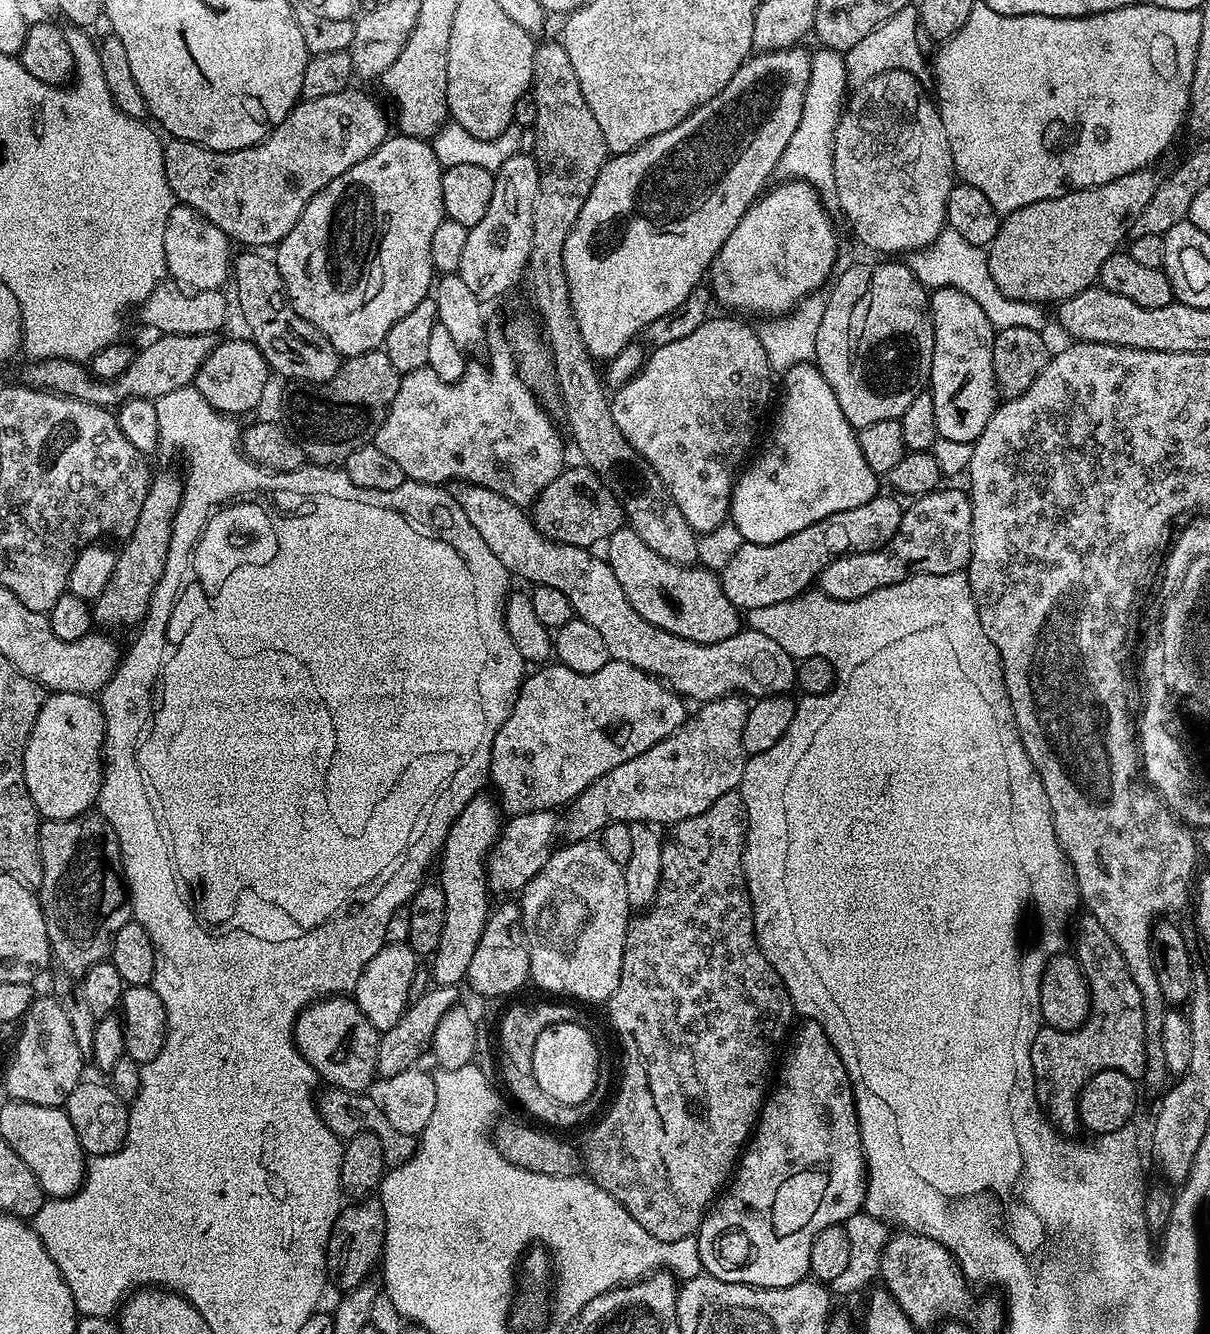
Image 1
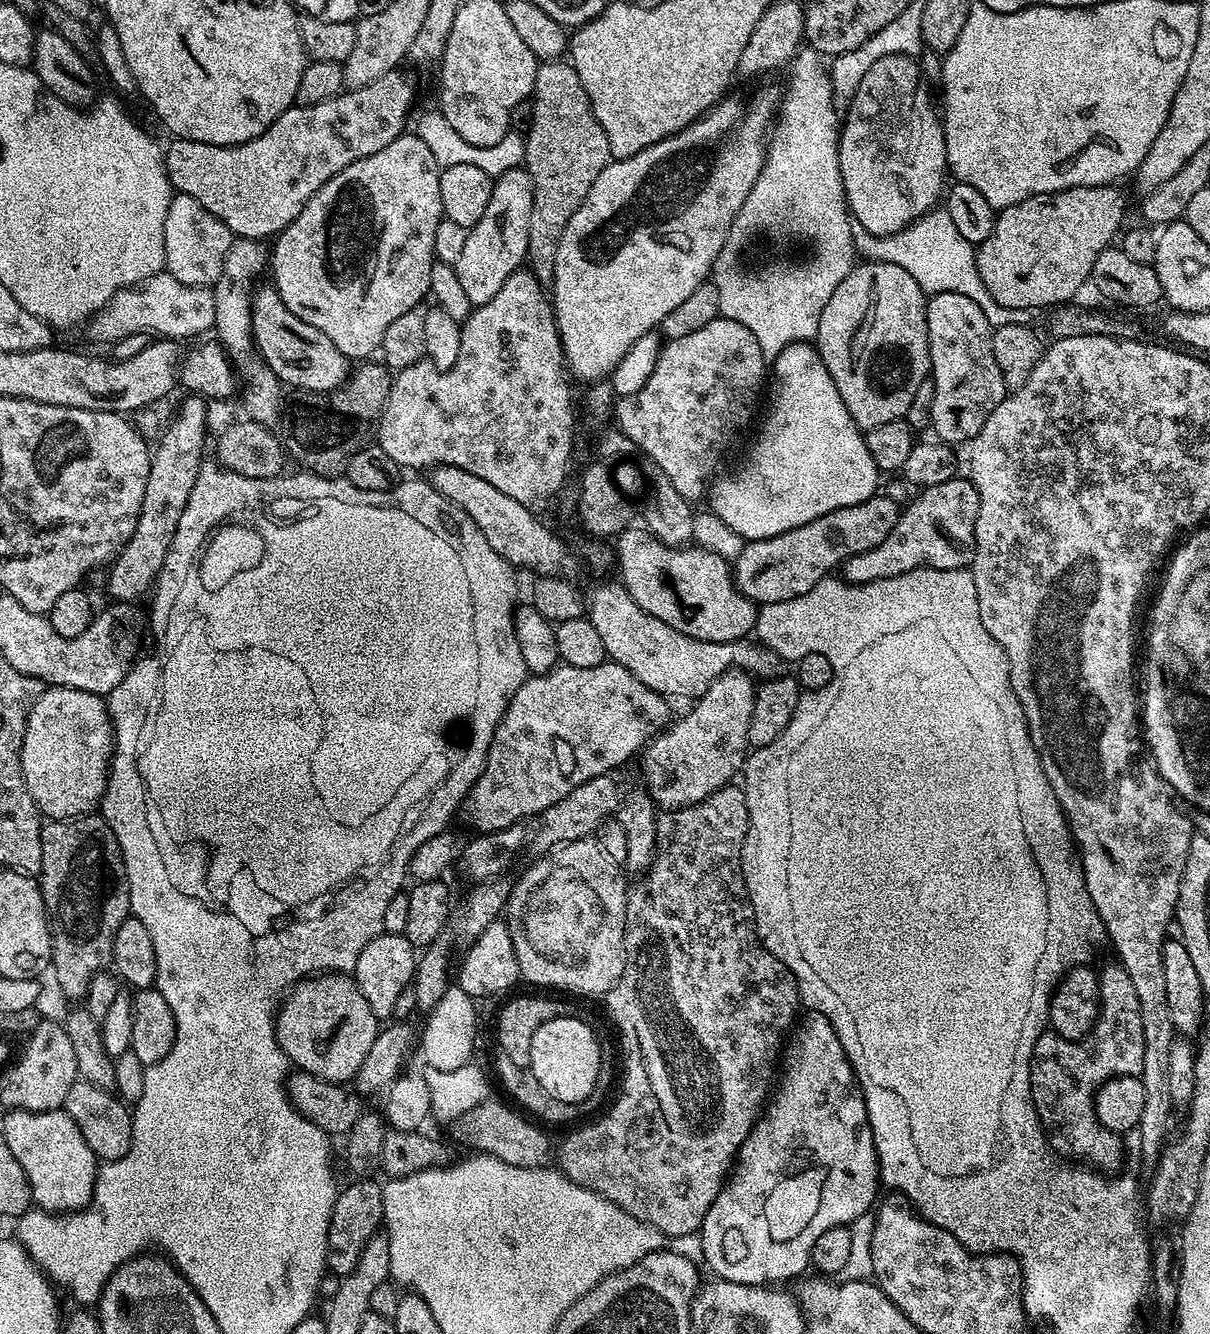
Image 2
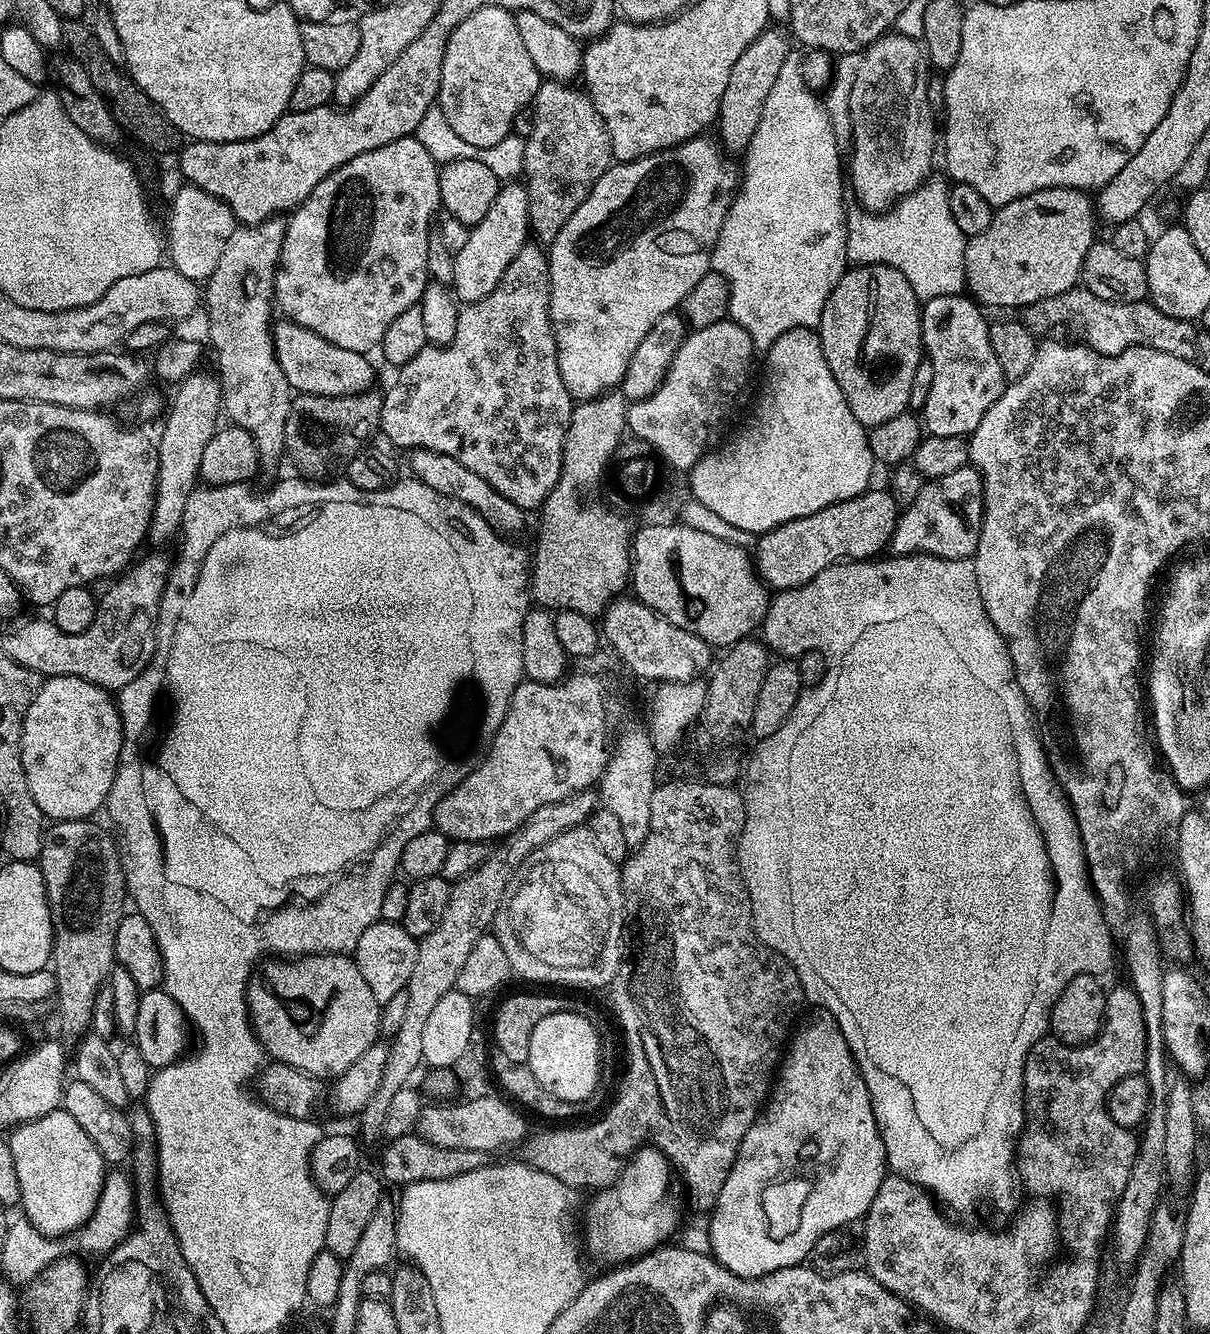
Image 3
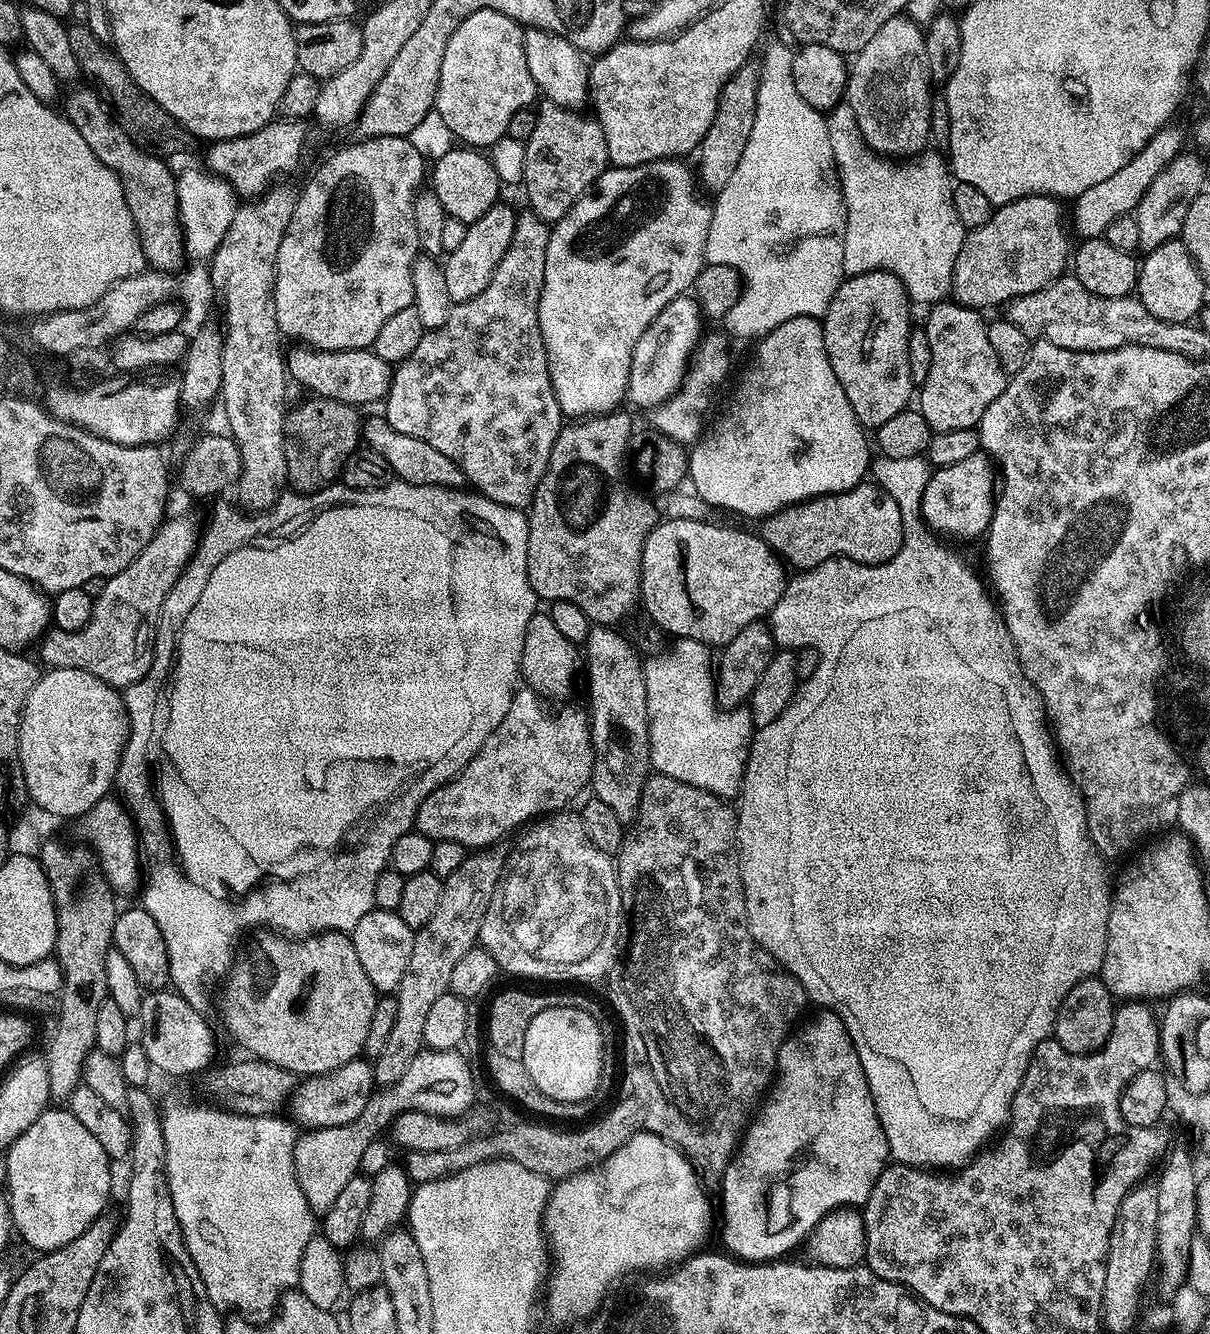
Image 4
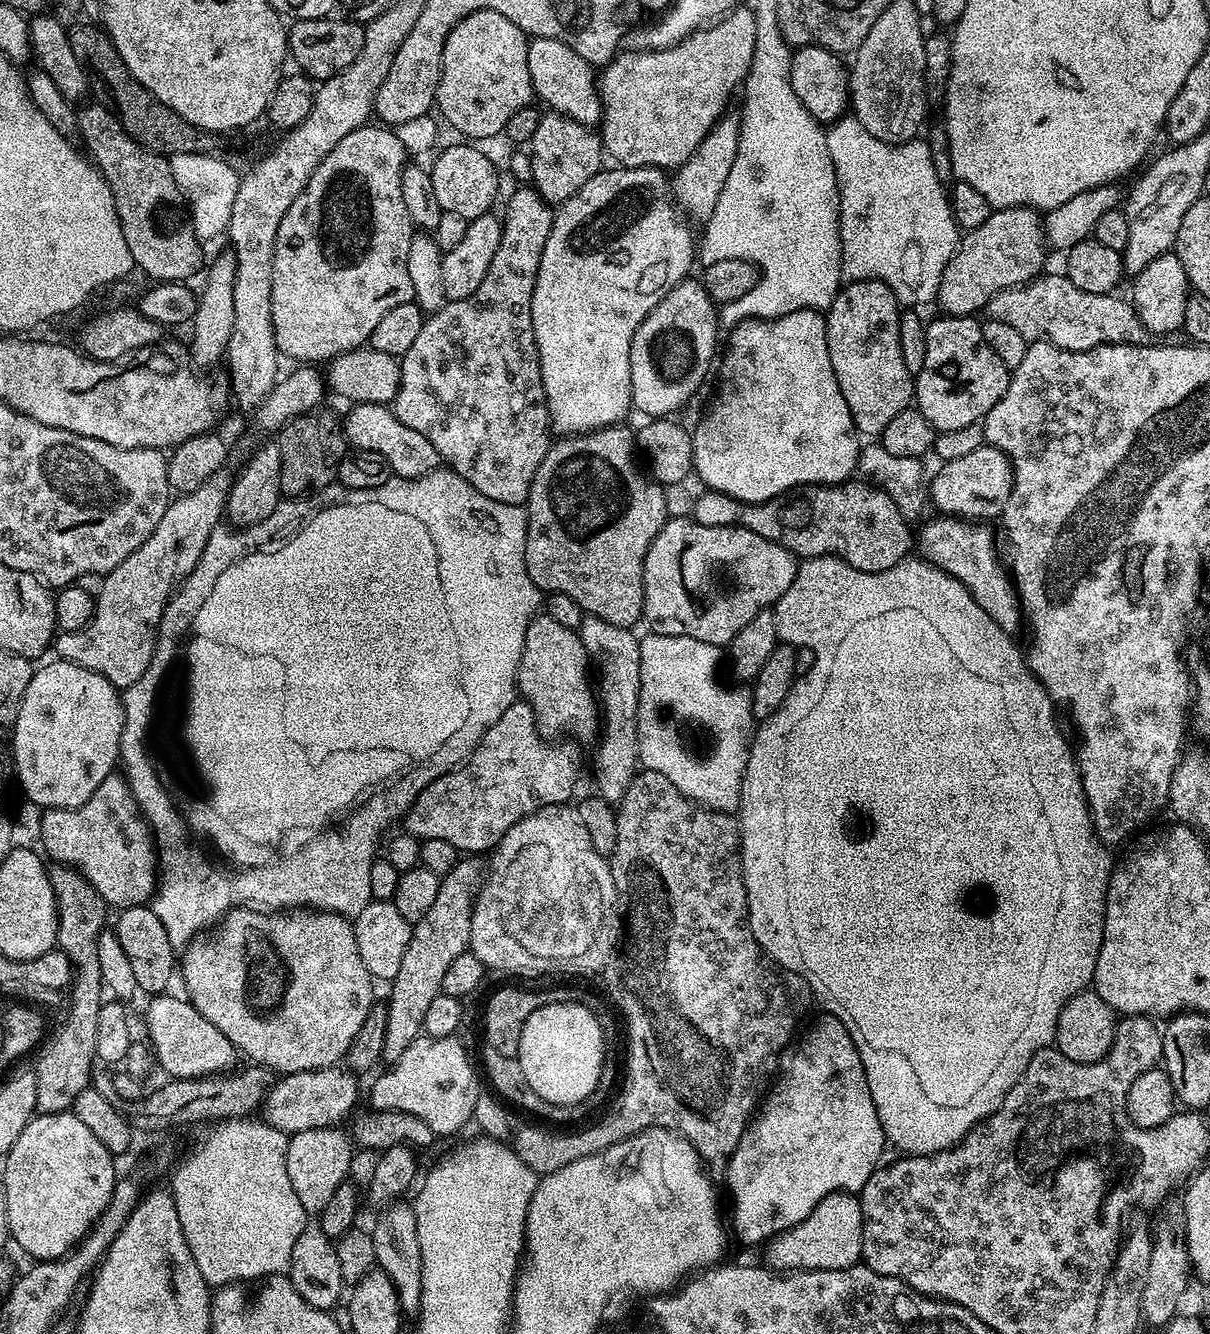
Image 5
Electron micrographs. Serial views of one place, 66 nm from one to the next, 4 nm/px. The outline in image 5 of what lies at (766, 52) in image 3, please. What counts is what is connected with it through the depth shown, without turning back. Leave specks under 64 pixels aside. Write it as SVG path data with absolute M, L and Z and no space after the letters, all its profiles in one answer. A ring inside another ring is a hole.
M725 111L719 122L710 130L710 134L702 138L698 150L694 150L694 154L690 154L687 162L675 169L670 180L670 187L677 209L685 217L693 216L694 219L700 220L699 222L707 222L710 214L714 214L718 194L722 194L722 186L726 186L726 174L730 174L730 166L734 166L734 154L738 154L739 137L739 111Z

